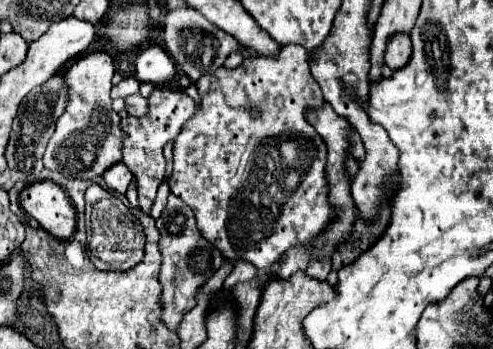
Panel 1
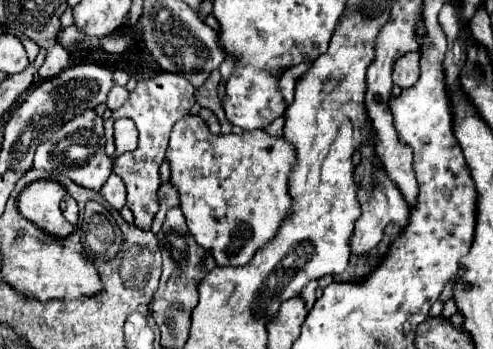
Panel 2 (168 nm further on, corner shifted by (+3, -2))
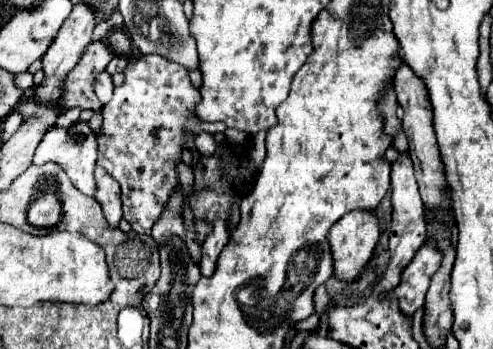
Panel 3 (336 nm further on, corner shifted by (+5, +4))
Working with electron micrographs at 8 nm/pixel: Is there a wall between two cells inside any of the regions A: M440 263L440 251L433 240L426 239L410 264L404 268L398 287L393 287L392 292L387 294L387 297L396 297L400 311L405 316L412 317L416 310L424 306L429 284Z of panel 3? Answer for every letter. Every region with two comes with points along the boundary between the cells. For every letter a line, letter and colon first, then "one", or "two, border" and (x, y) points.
A: one

